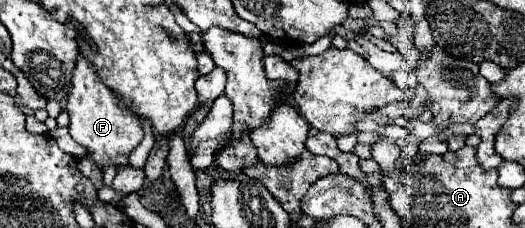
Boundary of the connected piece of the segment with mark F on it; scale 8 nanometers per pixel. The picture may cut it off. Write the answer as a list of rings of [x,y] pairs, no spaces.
[[[80,55],[76,69],[74,69],[74,77],[72,77],[72,93],[68,97],[68,105],[66,111],[70,115],[70,135],[72,139],[86,147],[88,157],[94,161],[94,165],[98,169],[104,169],[108,165],[122,169],[128,167],[130,161],[130,153],[138,147],[138,143],[144,137],[144,131],[138,123],[138,119],[130,119],[130,115],[126,115],[126,111],[118,111],[118,107],[114,107],[114,95],[110,95],[110,91],[106,91],[106,87],[102,87],[102,81],[98,79],[98,75],[94,75],[94,67],[90,67],[90,63]]]

